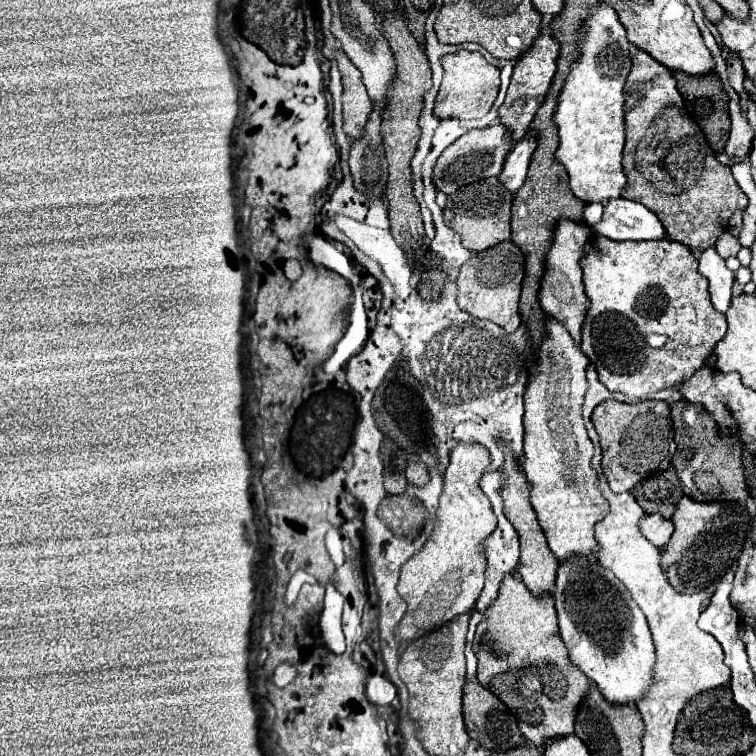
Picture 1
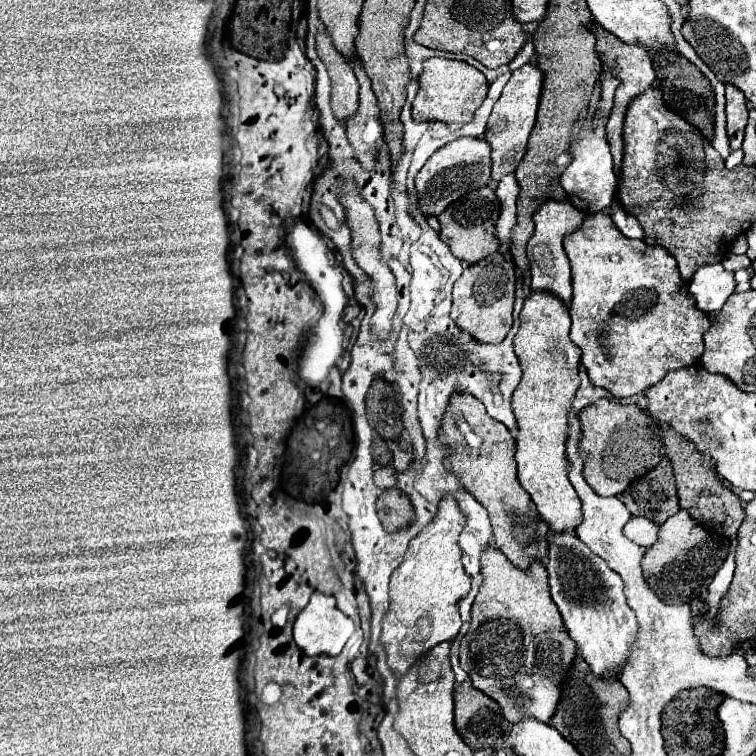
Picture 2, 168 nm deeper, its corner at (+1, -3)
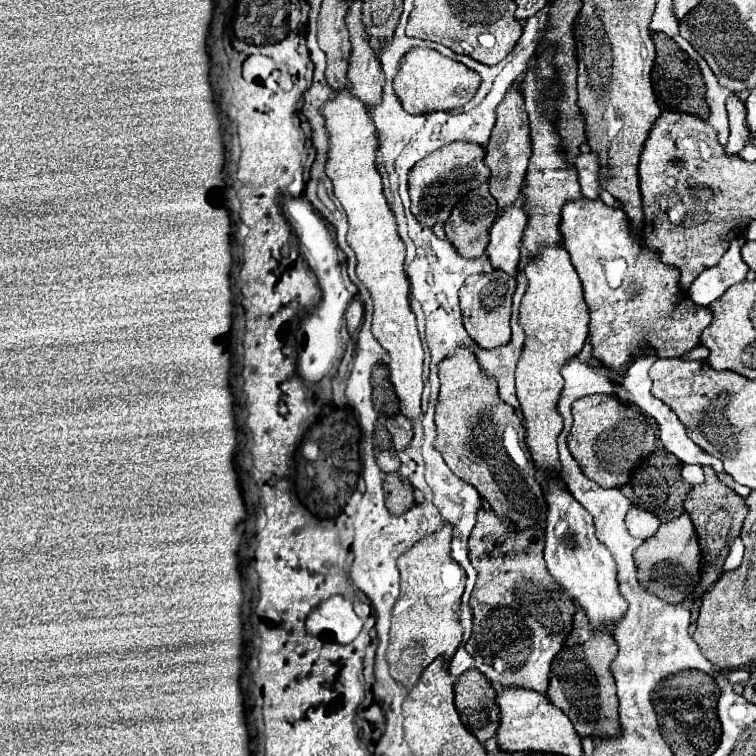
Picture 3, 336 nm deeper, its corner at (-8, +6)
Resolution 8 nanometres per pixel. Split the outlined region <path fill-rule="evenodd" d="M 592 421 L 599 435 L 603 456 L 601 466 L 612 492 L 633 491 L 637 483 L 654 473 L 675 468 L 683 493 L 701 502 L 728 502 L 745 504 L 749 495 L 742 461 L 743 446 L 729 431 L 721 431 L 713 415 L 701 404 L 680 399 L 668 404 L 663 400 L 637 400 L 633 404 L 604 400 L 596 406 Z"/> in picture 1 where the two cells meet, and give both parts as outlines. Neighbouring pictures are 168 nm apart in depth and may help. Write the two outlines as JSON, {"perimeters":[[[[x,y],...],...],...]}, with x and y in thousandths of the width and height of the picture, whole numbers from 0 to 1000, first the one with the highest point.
{"perimeters":[[[[856,526],[837,534],[799,529],[784,544],[783,557],[798,598],[795,616],[810,651],[837,649],[854,631],[888,618],[894,587],[882,532]]],[[[899,528],[886,534],[886,546],[894,587],[888,616],[894,622],[905,655],[927,664],[971,663],[971,665],[984,668],[991,649],[981,610],[983,590],[979,589],[976,579],[972,579],[964,570],[954,570],[943,549],[927,534],[919,536],[906,528]]]]}

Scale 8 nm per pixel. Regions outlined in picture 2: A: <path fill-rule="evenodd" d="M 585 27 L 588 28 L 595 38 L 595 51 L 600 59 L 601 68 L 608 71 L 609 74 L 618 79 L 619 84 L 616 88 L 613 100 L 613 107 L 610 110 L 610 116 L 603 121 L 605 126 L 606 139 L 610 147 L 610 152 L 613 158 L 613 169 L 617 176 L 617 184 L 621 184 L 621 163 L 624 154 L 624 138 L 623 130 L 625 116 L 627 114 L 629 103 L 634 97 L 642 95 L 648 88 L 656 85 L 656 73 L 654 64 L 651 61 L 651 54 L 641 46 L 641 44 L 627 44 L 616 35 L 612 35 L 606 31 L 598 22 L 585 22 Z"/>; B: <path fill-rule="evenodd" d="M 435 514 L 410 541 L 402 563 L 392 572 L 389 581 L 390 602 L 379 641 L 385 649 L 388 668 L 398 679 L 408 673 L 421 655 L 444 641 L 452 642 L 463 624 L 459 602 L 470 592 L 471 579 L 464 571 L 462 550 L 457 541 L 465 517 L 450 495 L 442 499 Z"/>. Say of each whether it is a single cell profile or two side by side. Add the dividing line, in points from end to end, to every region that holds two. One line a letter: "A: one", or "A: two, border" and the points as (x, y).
A: one
B: one

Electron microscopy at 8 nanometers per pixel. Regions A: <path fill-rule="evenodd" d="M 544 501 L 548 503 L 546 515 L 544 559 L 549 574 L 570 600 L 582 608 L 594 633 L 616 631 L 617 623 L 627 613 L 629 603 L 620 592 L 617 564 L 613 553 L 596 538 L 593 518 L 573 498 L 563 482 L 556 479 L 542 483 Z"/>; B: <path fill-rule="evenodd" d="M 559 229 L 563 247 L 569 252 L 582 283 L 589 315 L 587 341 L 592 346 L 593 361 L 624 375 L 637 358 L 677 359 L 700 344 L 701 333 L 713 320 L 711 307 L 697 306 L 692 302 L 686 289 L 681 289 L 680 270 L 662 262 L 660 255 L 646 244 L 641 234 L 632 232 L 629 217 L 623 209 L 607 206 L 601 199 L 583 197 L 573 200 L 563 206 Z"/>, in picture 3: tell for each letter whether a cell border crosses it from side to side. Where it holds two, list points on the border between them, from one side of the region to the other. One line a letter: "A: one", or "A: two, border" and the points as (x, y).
A: one
B: one

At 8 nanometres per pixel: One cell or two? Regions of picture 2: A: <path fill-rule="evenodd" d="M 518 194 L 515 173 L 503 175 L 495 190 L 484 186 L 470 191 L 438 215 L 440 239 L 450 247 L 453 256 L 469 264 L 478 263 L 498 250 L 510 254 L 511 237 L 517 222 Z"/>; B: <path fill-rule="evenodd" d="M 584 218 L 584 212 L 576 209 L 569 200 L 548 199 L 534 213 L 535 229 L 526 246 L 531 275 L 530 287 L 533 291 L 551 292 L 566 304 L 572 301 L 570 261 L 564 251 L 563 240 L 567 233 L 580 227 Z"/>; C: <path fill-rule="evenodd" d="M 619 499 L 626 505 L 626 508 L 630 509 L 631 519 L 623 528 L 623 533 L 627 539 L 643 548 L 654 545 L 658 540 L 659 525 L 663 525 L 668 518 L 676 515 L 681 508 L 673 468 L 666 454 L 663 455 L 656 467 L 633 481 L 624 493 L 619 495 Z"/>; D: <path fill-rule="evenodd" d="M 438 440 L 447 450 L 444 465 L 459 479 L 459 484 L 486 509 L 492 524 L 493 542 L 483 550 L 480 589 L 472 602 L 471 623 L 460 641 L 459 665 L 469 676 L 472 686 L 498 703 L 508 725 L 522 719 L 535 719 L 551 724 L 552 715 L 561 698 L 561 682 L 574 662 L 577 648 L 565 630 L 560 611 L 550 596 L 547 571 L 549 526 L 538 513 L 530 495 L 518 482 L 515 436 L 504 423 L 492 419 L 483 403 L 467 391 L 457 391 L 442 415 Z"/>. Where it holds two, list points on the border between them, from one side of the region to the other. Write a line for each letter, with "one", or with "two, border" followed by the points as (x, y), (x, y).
A: two, border (495, 190), (494, 194), (499, 202), (499, 215), (495, 220), (493, 235), (500, 249)
B: one
C: two, border (631, 516), (646, 516), (658, 526)
D: two, border (494, 544), (513, 564), (521, 569), (526, 569), (534, 560), (538, 560), (544, 566)

